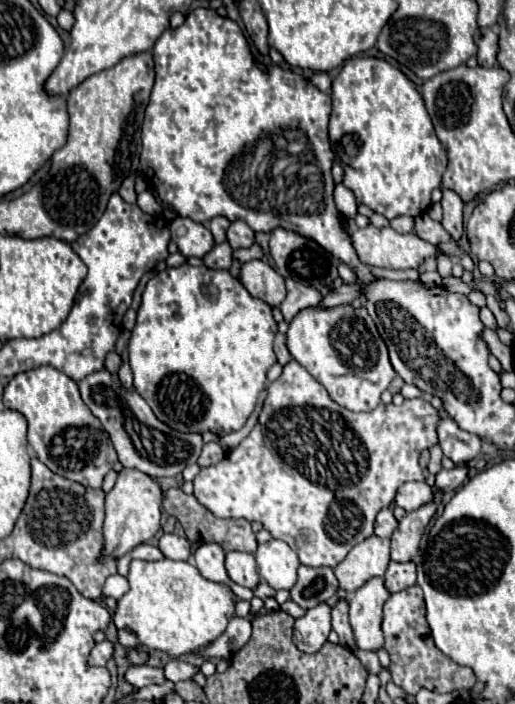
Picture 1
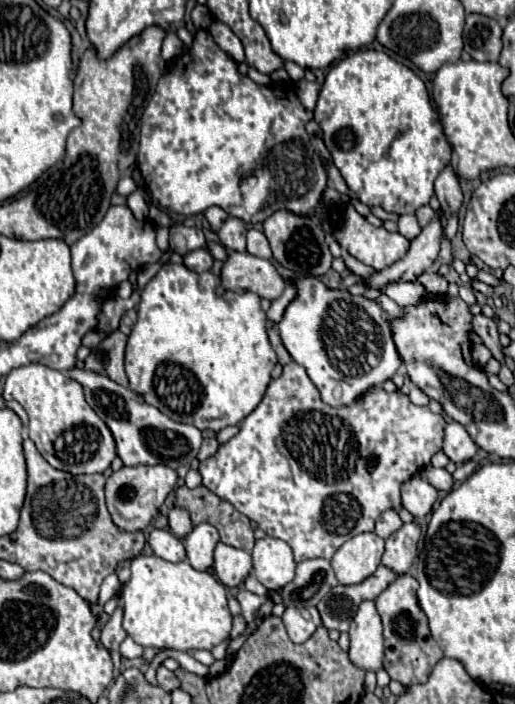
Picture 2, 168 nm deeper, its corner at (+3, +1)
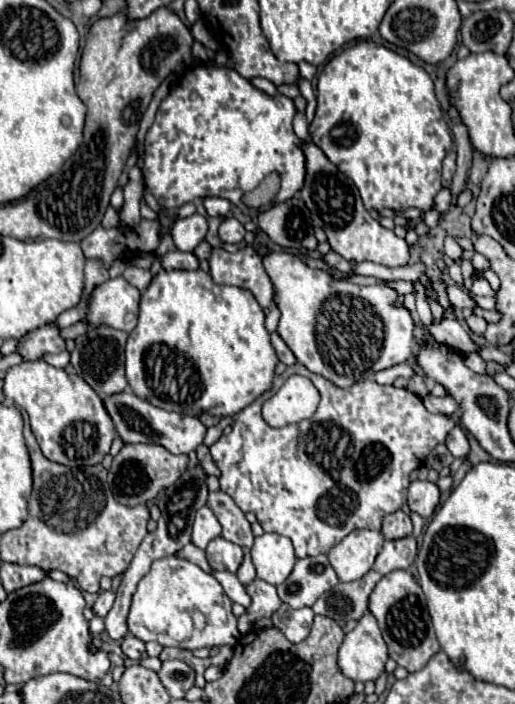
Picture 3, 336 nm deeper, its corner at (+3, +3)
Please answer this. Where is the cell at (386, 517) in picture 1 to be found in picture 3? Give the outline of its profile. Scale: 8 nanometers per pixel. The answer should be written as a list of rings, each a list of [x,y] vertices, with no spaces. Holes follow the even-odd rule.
[[[397,510],[397,512],[383,518],[381,532],[383,532],[385,540],[399,540],[405,536],[411,536],[413,534],[411,518],[403,510]]]

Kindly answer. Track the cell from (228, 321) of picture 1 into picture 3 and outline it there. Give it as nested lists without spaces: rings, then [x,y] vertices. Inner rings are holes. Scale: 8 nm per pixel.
[[[161,270],[143,292],[139,322],[125,346],[127,382],[141,400],[189,416],[213,410],[215,416],[233,416],[271,388],[275,366],[277,354],[265,330],[265,314],[251,292],[215,284],[203,270]]]

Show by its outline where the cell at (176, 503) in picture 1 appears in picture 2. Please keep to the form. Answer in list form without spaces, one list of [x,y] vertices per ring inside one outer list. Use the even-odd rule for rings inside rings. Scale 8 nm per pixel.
[[[175,488],[175,506],[183,506],[191,514],[193,526],[197,524],[211,524],[219,530],[221,542],[233,548],[241,548],[245,552],[253,550],[255,538],[249,518],[237,512],[231,504],[221,500],[219,496],[211,494],[207,488]]]

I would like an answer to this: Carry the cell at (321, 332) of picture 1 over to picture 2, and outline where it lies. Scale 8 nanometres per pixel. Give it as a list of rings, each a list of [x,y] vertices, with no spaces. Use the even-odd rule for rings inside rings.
[[[305,278],[297,282],[297,298],[287,306],[285,316],[277,328],[281,334],[283,346],[287,348],[291,358],[307,370],[311,382],[321,392],[323,402],[327,402],[333,408],[351,406],[359,402],[367,390],[375,386],[383,386],[383,382],[389,380],[401,366],[395,344],[391,340],[391,330],[381,306],[363,296],[355,298],[341,290],[329,290],[317,278]]]

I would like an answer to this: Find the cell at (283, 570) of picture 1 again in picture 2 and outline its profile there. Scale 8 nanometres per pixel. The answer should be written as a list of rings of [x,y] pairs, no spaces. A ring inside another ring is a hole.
[[[265,536],[255,542],[253,570],[257,580],[269,588],[279,590],[295,578],[295,560],[287,542]]]

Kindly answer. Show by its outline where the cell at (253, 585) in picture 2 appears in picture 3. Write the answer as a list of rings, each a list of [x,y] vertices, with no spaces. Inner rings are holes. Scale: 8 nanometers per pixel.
[[[247,554],[247,556],[243,558],[243,562],[241,562],[241,566],[239,566],[239,570],[237,570],[237,578],[239,578],[241,584],[249,584],[249,582],[255,580],[255,568],[253,568],[253,564],[251,564],[251,556],[249,556],[249,554]]]

